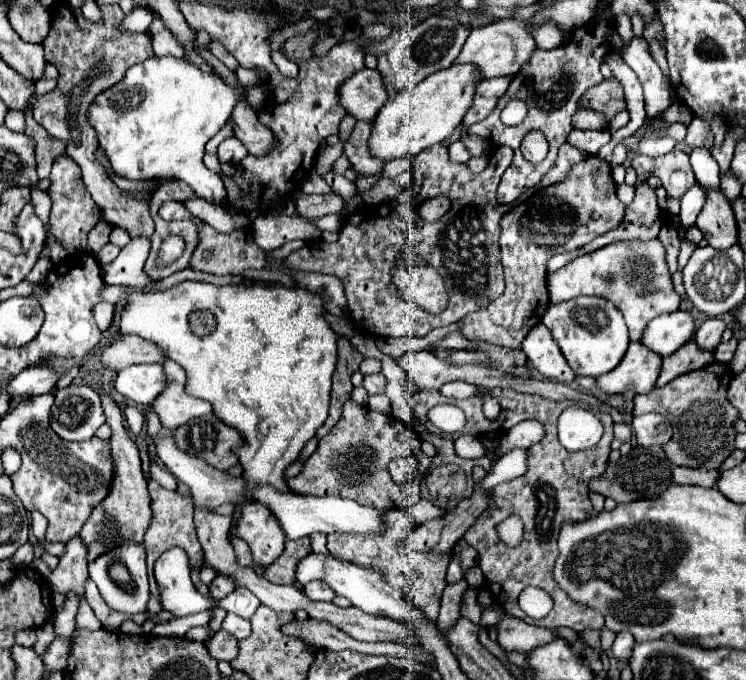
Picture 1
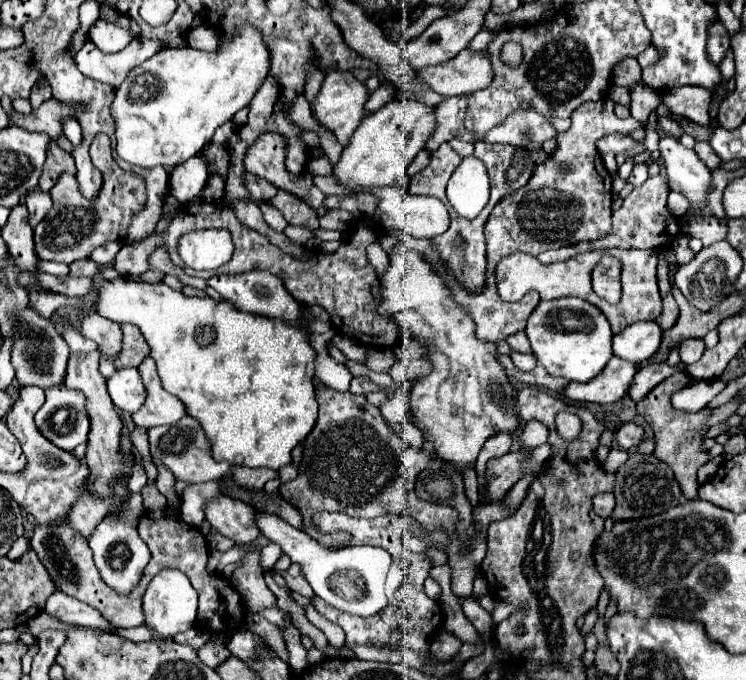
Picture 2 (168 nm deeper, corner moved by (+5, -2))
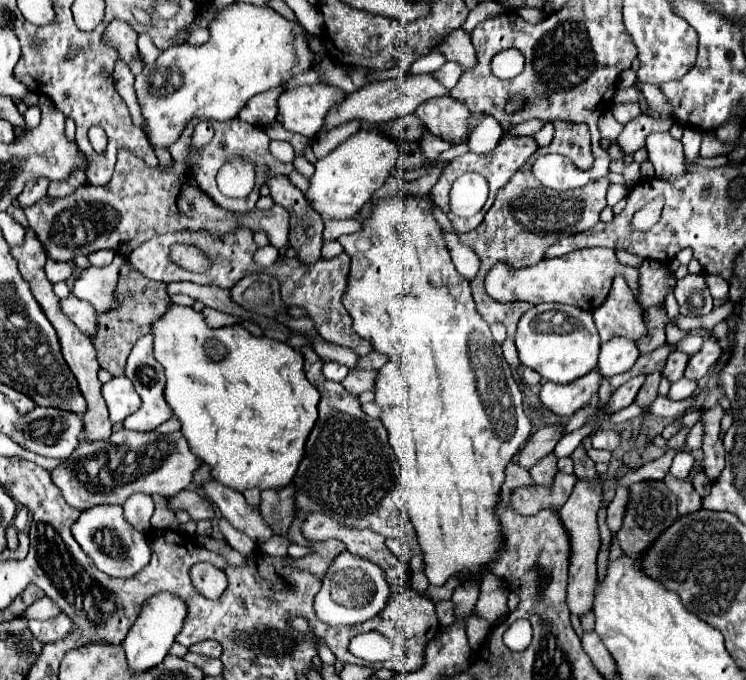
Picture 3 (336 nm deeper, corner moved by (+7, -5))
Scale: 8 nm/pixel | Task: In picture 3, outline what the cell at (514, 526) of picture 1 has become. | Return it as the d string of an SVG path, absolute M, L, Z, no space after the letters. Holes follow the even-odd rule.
M554 453L546 455L544 459L540 459L540 463L536 463L532 469L530 469L530 477L534 479L534 483L538 485L550 485L552 483L552 477L556 475L558 467L556 467L556 457Z

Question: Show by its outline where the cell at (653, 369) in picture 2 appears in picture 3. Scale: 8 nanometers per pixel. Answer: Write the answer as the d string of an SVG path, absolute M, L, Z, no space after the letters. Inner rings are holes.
M640 375L640 377L634 377L634 379L630 379L628 383L624 383L624 385L620 385L614 393L612 393L612 399L610 399L610 403L604 407L604 411L620 411L620 409L624 409L624 407L628 407L628 405L632 405L634 403L634 397L636 397L636 393L638 393L638 389L642 387L642 383L646 381L646 377L644 375Z

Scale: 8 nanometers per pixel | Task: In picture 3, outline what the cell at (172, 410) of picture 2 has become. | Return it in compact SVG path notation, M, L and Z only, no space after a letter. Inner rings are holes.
M144 335L132 349L128 363L126 363L126 375L130 377L130 381L134 383L138 395L142 397L142 405L136 413L132 413L130 417L124 419L124 427L132 429L132 431L152 431L158 425L162 425L164 421L172 419L174 413L170 411L170 405L164 399L164 371L160 369L160 363L154 359L154 351L152 351L152 335Z

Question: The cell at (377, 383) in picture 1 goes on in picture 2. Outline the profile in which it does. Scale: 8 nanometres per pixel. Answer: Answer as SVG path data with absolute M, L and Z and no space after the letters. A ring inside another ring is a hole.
M356 376L350 382L352 394L368 394L368 392L374 392L374 390L380 390L380 386L376 386L368 376Z

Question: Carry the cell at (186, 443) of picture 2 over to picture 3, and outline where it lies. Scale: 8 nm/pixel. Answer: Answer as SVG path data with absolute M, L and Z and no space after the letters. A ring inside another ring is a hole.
M122 429L96 443L84 443L82 437L80 447L60 467L52 469L52 481L60 487L68 505L78 511L86 511L96 505L124 505L124 501L134 493L174 497L192 483L194 471L200 465L202 461L190 451L182 431L156 435ZM98 459L106 461L102 465L94 465Z

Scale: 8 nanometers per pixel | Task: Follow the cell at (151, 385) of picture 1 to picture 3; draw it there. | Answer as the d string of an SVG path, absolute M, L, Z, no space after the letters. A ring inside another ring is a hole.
M126 375L114 377L108 383L104 383L102 385L102 395L106 399L112 423L124 421L128 415L138 411L140 403L142 403L140 395L136 393L132 381Z

